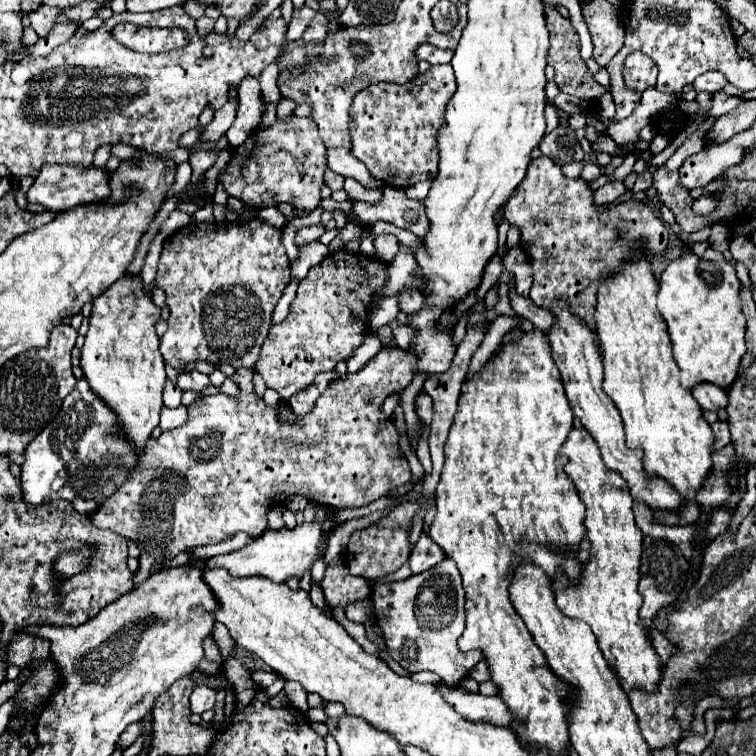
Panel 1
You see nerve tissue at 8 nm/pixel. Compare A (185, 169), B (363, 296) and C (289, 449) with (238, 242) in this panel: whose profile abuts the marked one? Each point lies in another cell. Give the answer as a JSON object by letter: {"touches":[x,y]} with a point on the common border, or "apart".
{"A":"apart","B":{"touches":[262,345]},"C":{"touches":[244,367]}}

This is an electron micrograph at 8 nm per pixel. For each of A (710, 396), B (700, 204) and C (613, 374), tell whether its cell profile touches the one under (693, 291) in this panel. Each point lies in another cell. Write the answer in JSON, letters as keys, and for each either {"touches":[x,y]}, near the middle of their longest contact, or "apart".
{"A":{"touches":[709,382]},"B":"apart","C":{"touches":[670,340]}}

